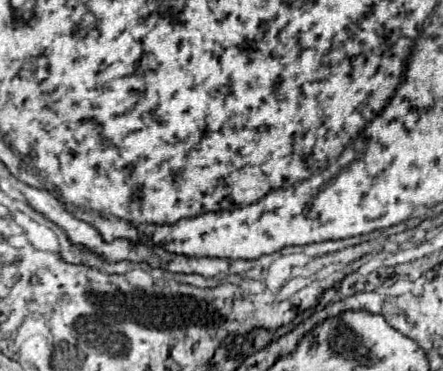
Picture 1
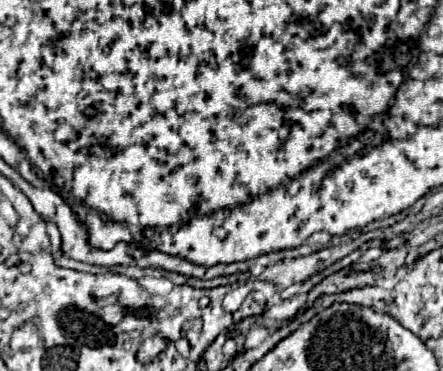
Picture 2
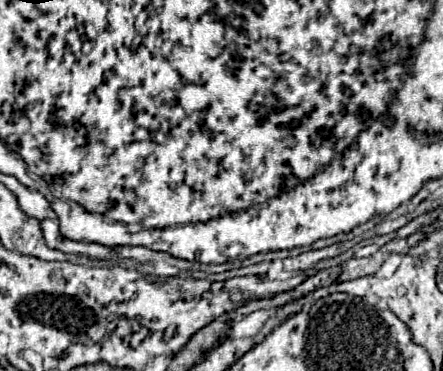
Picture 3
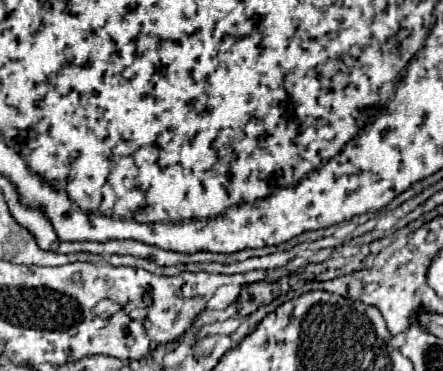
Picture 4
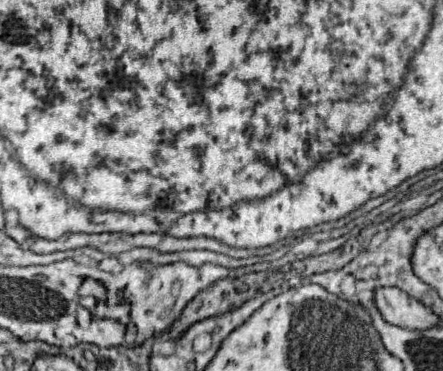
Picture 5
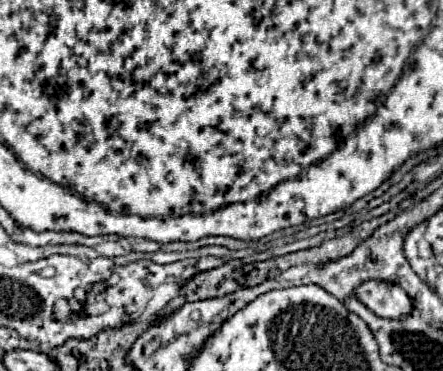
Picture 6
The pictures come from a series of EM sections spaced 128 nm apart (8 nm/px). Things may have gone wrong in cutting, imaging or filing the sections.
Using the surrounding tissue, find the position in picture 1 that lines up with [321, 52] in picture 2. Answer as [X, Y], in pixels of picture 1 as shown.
[326, 51]

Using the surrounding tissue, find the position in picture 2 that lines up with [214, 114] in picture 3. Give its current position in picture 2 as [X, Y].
[218, 107]

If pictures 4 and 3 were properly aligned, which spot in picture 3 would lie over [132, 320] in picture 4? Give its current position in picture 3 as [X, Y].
[131, 319]

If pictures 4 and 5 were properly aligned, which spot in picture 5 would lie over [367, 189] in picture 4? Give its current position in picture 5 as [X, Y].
[364, 191]

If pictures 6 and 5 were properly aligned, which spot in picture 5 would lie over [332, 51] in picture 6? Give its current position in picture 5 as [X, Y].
[334, 48]

